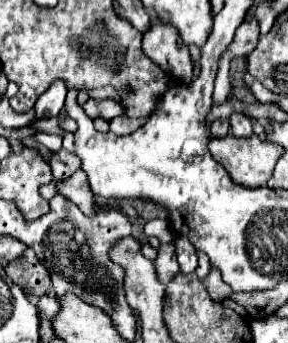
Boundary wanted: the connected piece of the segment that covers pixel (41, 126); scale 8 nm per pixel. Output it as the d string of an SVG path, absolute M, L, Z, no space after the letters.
M46 118L38 120L34 123L31 123L29 126L35 126L40 132L46 134L59 134L59 136L64 137L66 131L58 127L58 118Z

